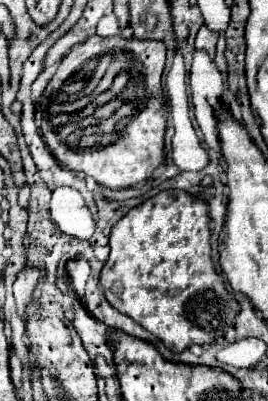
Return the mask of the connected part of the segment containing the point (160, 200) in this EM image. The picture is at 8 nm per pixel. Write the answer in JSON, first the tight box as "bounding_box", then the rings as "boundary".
{"bounding_box":[100,191,240,353],"boundary":[[[162,191],[142,205],[130,209],[110,233],[110,257],[100,273],[100,285],[108,303],[132,317],[146,331],[156,335],[168,349],[182,353],[190,345],[214,345],[234,325],[240,303],[224,287],[222,277],[214,271],[210,255],[210,215],[202,199],[186,191]]]}

